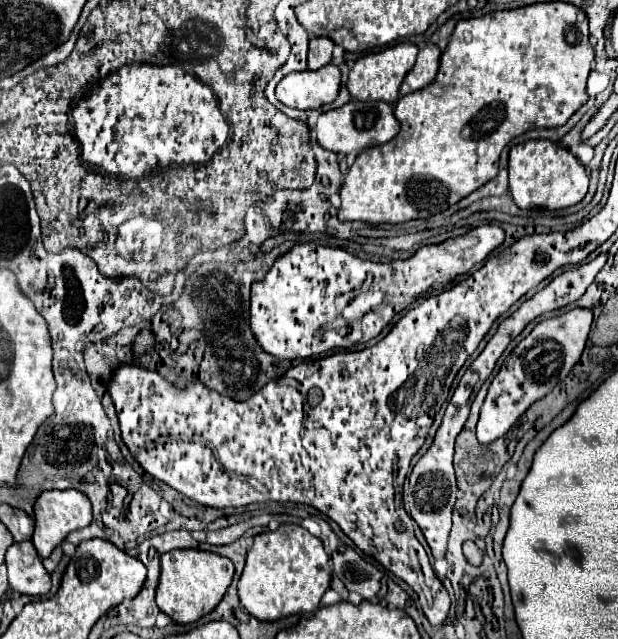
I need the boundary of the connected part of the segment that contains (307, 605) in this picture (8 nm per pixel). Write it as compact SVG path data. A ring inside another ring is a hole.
M285 523L275 531L255 535L255 543L247 553L247 563L239 579L239 599L243 607L257 619L277 621L289 615L315 613L319 601L331 583L329 555L323 543L307 529Z

